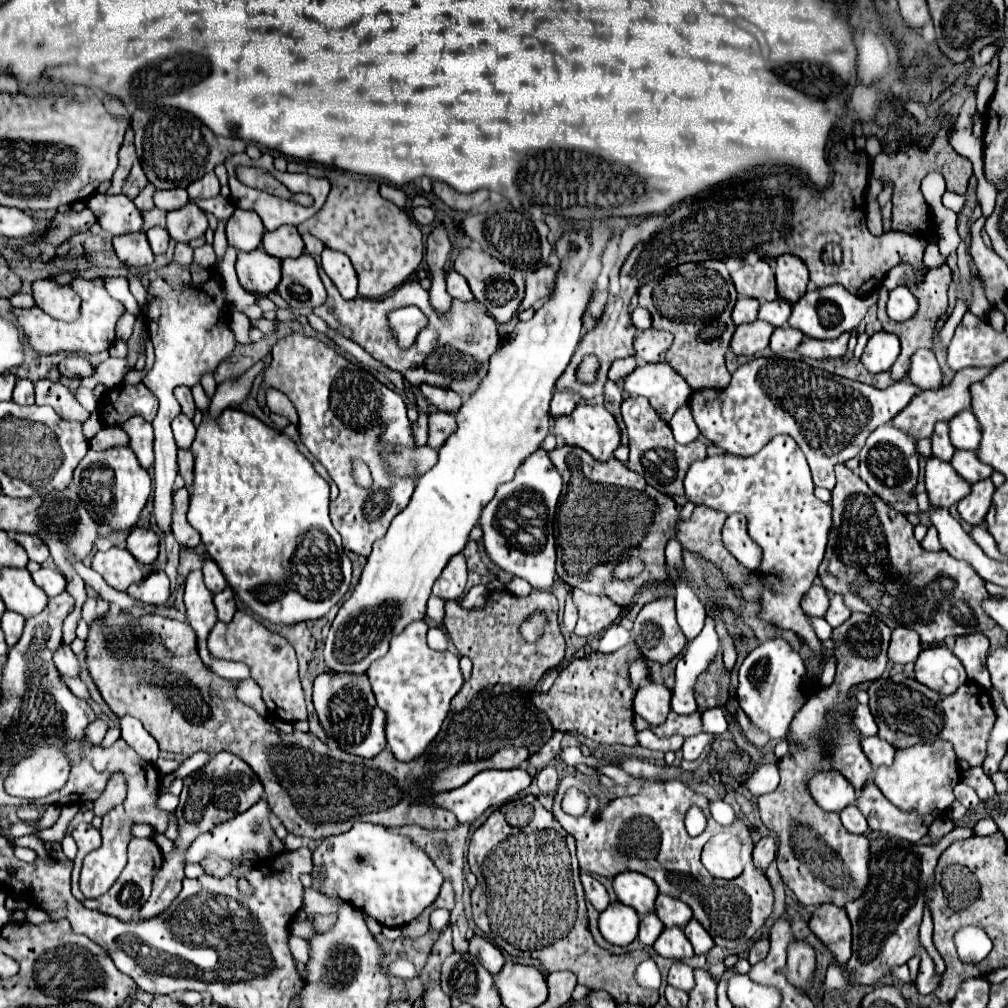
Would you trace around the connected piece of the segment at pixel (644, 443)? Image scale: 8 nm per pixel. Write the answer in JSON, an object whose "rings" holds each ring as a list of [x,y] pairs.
{"rings":[[[637,396],[627,398],[621,404],[621,414],[627,426],[629,436],[629,468],[645,478],[645,482],[659,492],[665,492],[669,496],[681,496],[683,494],[683,478],[689,470],[691,462],[705,458],[705,444],[701,440],[695,440],[689,446],[681,446],[675,442],[671,428],[657,416],[657,412],[651,408],[649,400]]]}

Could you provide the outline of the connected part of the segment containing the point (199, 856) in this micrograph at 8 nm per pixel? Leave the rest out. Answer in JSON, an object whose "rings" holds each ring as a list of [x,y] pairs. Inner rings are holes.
{"rings":[[[261,800],[257,802],[255,806],[251,806],[247,812],[243,812],[241,816],[235,816],[233,820],[229,822],[223,822],[219,824],[217,828],[213,828],[211,832],[207,834],[201,834],[187,850],[185,850],[185,862],[187,864],[193,864],[193,862],[201,862],[209,852],[215,852],[219,854],[221,858],[227,858],[227,860],[233,860],[233,858],[239,858],[243,852],[251,850],[251,852],[257,852],[259,858],[265,858],[269,856],[269,840],[273,836],[273,826],[271,826],[271,812],[267,808],[267,802]]]}

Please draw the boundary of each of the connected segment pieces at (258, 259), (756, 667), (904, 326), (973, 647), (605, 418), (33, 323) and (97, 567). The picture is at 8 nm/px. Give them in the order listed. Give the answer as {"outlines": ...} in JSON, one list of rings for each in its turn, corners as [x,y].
{"outlines":[[[[255,248],[253,252],[239,252],[237,276],[245,290],[269,294],[281,280],[281,260],[269,256],[263,248]]],[[[781,638],[759,644],[739,666],[737,700],[757,728],[769,732],[771,738],[785,738],[795,712],[807,702],[805,666],[799,654]]],[[[947,266],[941,268],[931,268],[927,272],[927,278],[923,284],[919,286],[911,286],[911,292],[917,296],[919,300],[919,310],[913,318],[905,320],[905,322],[881,322],[883,330],[893,332],[899,340],[901,340],[901,354],[897,358],[897,362],[891,368],[891,374],[895,380],[901,380],[903,376],[907,376],[907,368],[909,368],[909,356],[919,350],[919,348],[933,348],[933,330],[937,324],[941,324],[939,316],[943,312],[947,312],[947,286],[951,282],[951,270]]],[[[973,632],[967,636],[957,636],[953,654],[965,666],[971,682],[975,682],[985,690],[991,690],[989,672],[985,672],[985,660],[989,656],[989,638],[985,634]]],[[[581,404],[569,416],[555,418],[555,434],[601,462],[613,458],[613,452],[621,444],[617,420],[601,404]]],[[[73,280],[73,288],[75,292],[83,298],[81,304],[81,312],[79,318],[75,322],[61,322],[61,320],[53,320],[49,314],[45,314],[41,308],[33,306],[27,310],[13,310],[15,318],[19,320],[19,324],[23,326],[25,334],[31,340],[31,346],[39,352],[39,354],[55,354],[55,352],[81,352],[81,354],[95,354],[95,352],[103,352],[107,350],[113,340],[115,340],[115,322],[119,320],[119,316],[125,312],[123,304],[113,300],[103,282],[101,280]]],[[[109,548],[107,552],[97,552],[93,556],[93,570],[103,576],[103,580],[115,590],[127,590],[131,584],[143,578],[141,564],[121,548]]]]}

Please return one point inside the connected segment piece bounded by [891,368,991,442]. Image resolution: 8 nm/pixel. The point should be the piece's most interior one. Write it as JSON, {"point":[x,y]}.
{"point":[929,406]}

